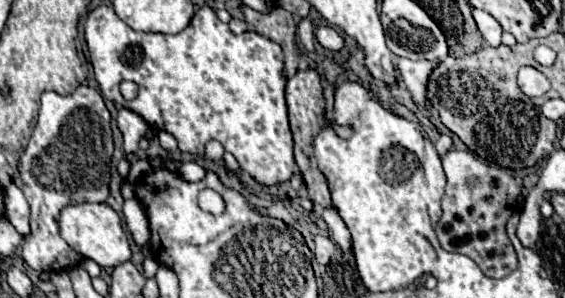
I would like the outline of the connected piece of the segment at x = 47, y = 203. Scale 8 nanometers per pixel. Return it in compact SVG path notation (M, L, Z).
M82 83L70 95L52 91L42 95L38 125L18 161L18 183L32 211L30 233L24 237L22 257L38 273L66 271L80 263L82 255L70 249L58 233L58 213L72 203L104 203L108 197L112 151L110 113L94 87Z

